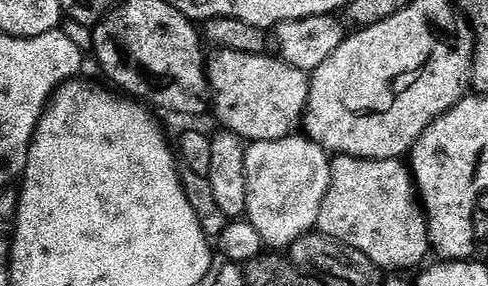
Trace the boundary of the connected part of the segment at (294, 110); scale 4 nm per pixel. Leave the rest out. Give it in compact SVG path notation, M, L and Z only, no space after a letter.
M219 48L216 55L205 66L205 80L208 82L208 93L212 98L212 109L218 116L223 130L234 133L243 141L275 141L291 136L303 118L307 97L310 94L310 77L296 67L286 64L277 56L268 57L263 54L244 54Z

